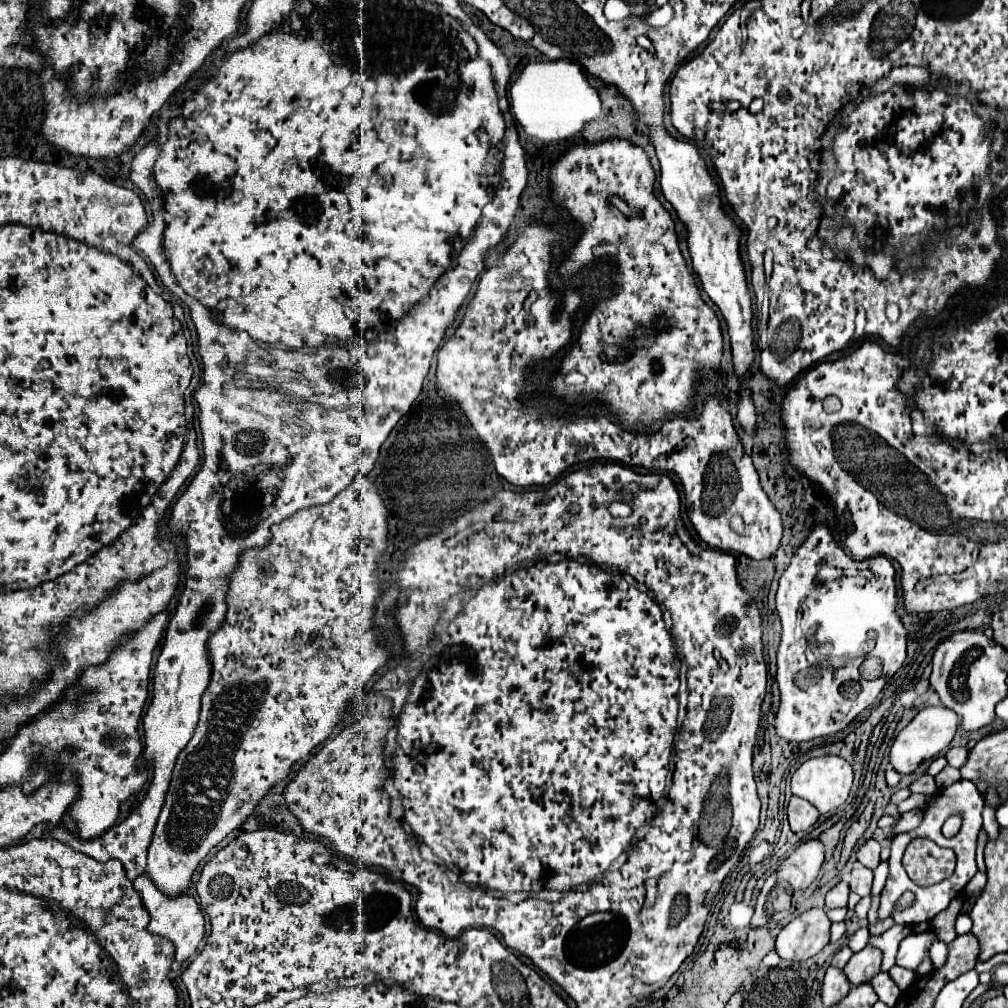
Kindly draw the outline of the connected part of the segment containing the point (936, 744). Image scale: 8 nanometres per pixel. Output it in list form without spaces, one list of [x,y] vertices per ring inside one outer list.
[[[939,705],[939,707],[925,707],[895,737],[893,747],[891,747],[891,753],[889,753],[889,763],[901,775],[913,773],[921,763],[937,757],[943,749],[949,747],[949,743],[953,741],[955,731],[957,731],[957,725],[959,725],[959,717],[957,717],[955,711],[951,711],[951,709],[943,707],[943,705]]]

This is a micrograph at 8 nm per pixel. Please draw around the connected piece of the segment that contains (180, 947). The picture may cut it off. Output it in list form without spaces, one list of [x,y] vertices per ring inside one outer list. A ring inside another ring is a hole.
[[[139,875],[139,877],[133,881],[133,887],[137,889],[143,907],[145,907],[145,909],[149,911],[149,915],[151,915],[151,923],[149,923],[147,929],[149,929],[153,935],[165,937],[165,939],[169,939],[169,941],[175,945],[175,961],[177,961],[177,963],[183,963],[185,959],[189,959],[189,957],[197,951],[197,947],[199,947],[199,943],[201,943],[201,939],[203,939],[203,935],[205,935],[205,927],[203,927],[203,925],[205,925],[205,919],[203,919],[203,913],[201,913],[199,905],[195,903],[195,899],[193,899],[191,895],[183,895],[183,897],[179,897],[179,899],[169,899],[169,897],[165,897],[165,895],[153,885],[153,881],[151,881],[147,875]]]

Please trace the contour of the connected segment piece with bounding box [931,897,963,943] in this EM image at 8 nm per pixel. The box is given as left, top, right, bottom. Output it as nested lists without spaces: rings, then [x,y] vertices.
[[[957,897],[957,899],[953,899],[949,903],[949,907],[945,911],[941,911],[937,915],[937,919],[931,921],[931,927],[933,927],[933,931],[937,933],[937,937],[941,941],[951,943],[957,937],[957,933],[955,933],[955,919],[961,913],[961,907],[963,907],[963,901],[961,901],[961,897]]]

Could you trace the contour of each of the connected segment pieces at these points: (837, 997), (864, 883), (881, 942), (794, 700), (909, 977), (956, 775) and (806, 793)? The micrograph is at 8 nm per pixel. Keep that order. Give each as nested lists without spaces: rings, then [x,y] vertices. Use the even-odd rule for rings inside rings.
[[[829,967],[821,985],[821,1001],[825,1007],[833,1007],[837,1005],[841,999],[845,999],[845,995],[849,993],[851,985],[845,977],[845,973],[841,969]]]
[[[859,861],[853,865],[853,871],[851,871],[851,891],[865,897],[871,893],[871,885],[873,885],[873,871],[863,867]]]
[[[893,925],[891,929],[887,929],[883,935],[871,935],[869,937],[869,945],[877,947],[883,951],[883,971],[889,971],[895,965],[895,957],[897,957],[897,949],[900,942],[912,933],[912,927],[899,927]]]
[[[817,525],[807,541],[797,549],[789,567],[779,579],[777,589],[777,613],[781,619],[781,643],[777,649],[777,683],[781,691],[781,703],[775,715],[775,733],[785,741],[803,743],[809,739],[833,735],[847,727],[867,709],[883,685],[895,675],[895,671],[905,661],[907,631],[901,619],[895,615],[897,609],[897,589],[895,589],[895,569],[885,559],[885,563],[873,561],[853,561],[843,555],[843,549],[833,541],[827,525]],[[823,567],[835,569],[831,581],[819,581]],[[867,657],[879,657],[883,665],[883,675],[875,681],[867,681],[859,675],[859,667]],[[801,671],[813,673],[815,683],[795,683],[795,675]]]
[[[893,967],[891,971],[891,977],[893,977],[893,981],[897,983],[897,987],[901,989],[901,991],[905,991],[905,989],[909,989],[911,985],[913,985],[913,981],[915,981],[915,973],[913,971],[909,971],[909,969],[903,969],[903,967]]]
[[[947,765],[937,777],[935,777],[935,781],[937,781],[937,787],[939,789],[945,789],[945,787],[949,787],[949,785],[953,785],[953,783],[957,783],[961,779],[961,773],[959,773],[959,769],[955,769],[955,767],[951,767],[951,765]]]
[[[825,755],[825,757],[815,757],[805,761],[793,775],[791,779],[791,791],[793,795],[809,801],[813,807],[817,807],[819,813],[831,813],[837,807],[845,803],[849,797],[849,789],[853,783],[853,767],[843,759],[835,755]]]

